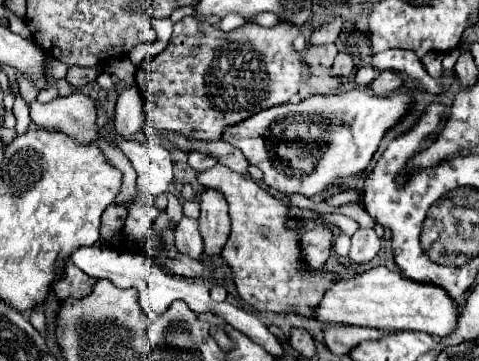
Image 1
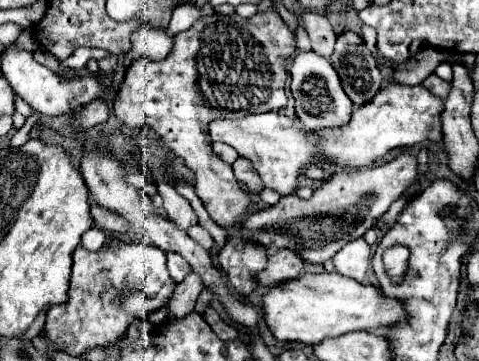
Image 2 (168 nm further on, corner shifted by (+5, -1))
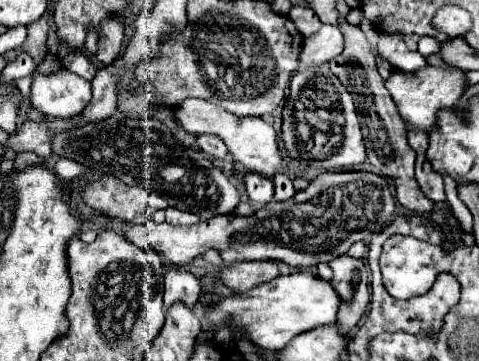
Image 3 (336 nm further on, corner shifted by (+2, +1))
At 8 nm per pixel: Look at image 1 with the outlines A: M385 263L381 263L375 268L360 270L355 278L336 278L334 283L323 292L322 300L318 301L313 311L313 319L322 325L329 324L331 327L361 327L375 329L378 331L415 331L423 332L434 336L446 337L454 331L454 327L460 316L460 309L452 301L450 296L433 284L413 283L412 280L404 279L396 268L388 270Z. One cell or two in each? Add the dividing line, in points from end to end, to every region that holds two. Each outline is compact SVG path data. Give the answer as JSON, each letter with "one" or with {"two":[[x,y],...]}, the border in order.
{"A":"one"}

